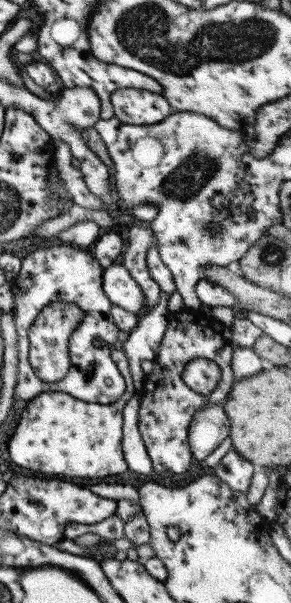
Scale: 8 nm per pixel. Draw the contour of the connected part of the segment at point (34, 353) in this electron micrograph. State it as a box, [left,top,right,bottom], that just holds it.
[27,301,82,382]

